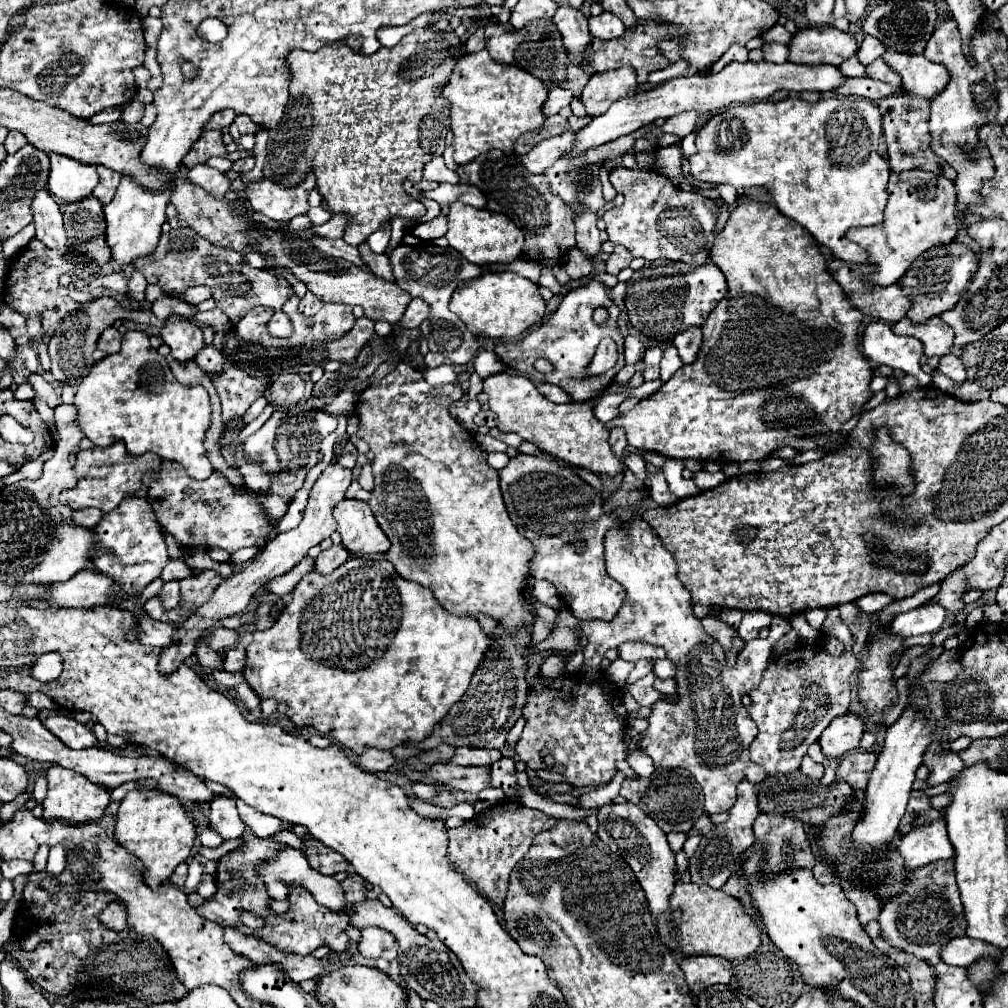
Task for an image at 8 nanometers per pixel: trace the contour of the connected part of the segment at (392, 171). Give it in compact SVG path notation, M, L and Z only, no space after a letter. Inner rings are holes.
M425 27L409 33L395 47L381 47L373 55L353 53L343 41L329 43L315 53L301 49L291 51L287 57L291 67L291 97L283 119L269 131L263 177L293 187L307 171L313 171L327 207L333 213L347 215L349 221L343 239L355 247L393 217L407 219L409 227L415 219L425 215L425 205L405 193L403 181L421 181L425 163L443 155L449 129L449 103L439 95L461 57L459 45L461 39L453 33Z

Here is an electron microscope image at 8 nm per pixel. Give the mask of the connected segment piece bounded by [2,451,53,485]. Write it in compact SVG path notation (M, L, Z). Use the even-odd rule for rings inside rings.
M48 451L44 453L40 458L25 463L19 471L8 475L7 477L3 477L2 481L5 485L10 485L16 483L22 479L32 479L36 480L42 475L43 465L44 465L44 458L49 459L53 456L52 451Z

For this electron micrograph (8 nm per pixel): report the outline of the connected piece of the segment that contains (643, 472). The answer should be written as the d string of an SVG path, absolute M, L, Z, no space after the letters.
M631 453L627 457L623 457L623 463L627 465L627 469L631 469L635 473L637 479L647 479L647 469L645 469L645 461L639 453Z

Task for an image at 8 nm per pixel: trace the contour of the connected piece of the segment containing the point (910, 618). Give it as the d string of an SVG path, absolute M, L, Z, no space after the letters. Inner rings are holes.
M925 603L909 613L901 613L891 621L889 631L895 635L901 635L903 639L907 637L917 637L923 633L937 633L947 617L947 611L937 605L937 603Z

